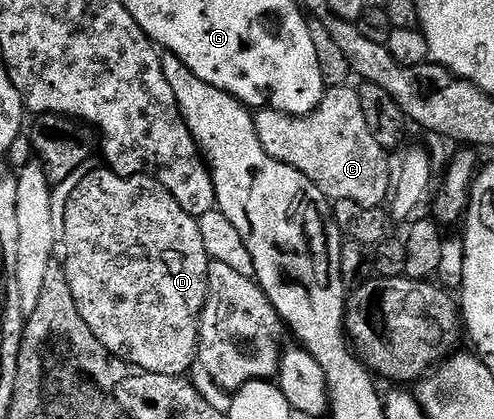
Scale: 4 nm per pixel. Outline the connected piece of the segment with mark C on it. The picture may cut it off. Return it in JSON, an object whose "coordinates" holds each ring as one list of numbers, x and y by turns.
{"coordinates":[[355,86,329,87,325,90,322,101,309,115,286,115,281,111,260,109,255,112,257,139,261,147,274,161,293,167,298,173,315,185,324,194,325,200,358,201,358,205,367,207,384,207,390,195,390,174,388,175,388,159,385,149,374,141,366,117,362,114,362,101,359,90]]}

